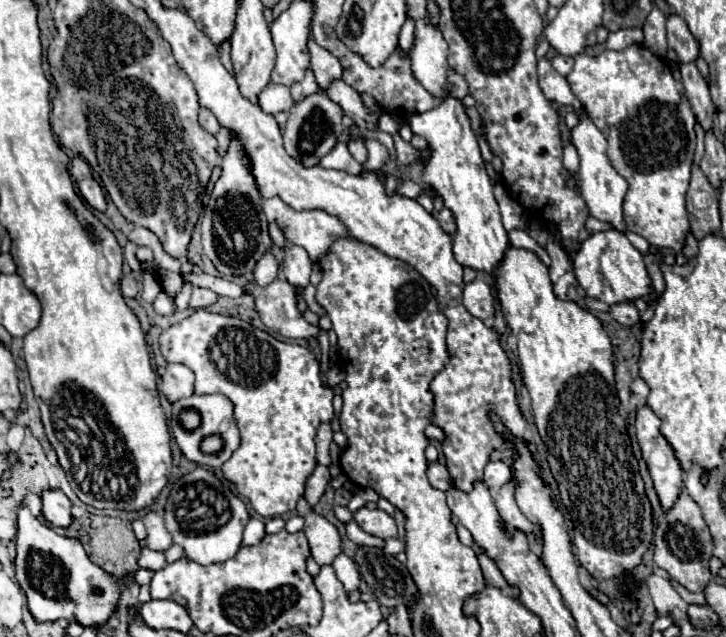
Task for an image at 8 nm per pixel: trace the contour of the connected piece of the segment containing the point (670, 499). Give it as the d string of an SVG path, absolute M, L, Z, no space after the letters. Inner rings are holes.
M642 406L638 410L634 426L660 504L662 508L672 508L674 500L678 500L682 492L684 472L674 452L670 452L670 444L666 444L666 438L660 434L660 418L648 406Z

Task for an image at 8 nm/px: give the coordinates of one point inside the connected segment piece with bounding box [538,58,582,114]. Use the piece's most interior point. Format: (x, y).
(554, 85)

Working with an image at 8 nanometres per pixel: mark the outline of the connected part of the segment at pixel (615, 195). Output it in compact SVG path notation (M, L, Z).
M584 116L578 126L572 130L572 144L576 146L578 154L580 154L580 192L586 200L586 206L590 210L590 216L602 220L602 222L610 222L616 230L624 232L626 224L624 224L624 216L622 216L622 202L624 196L628 192L628 182L626 178L618 176L618 172L614 172L608 156L606 156L606 138L604 134L592 124L592 120L588 116Z

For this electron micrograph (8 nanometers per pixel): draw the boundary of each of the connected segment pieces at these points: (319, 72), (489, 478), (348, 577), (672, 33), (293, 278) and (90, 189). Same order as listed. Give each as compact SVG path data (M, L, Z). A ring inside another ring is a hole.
M314 40L308 42L308 52L310 52L310 68L322 90L330 88L334 80L342 78L342 64L338 58L334 58L330 52L320 48Z
M496 460L496 462L490 462L486 466L486 470L484 470L484 484L490 488L492 494L496 494L500 490L500 486L506 484L508 480L510 480L510 468L504 462Z
M344 552L338 554L338 556L334 558L332 568L334 568L338 580L344 584L346 592L352 592L352 590L356 590L356 588L360 586L360 574L358 574L358 568L356 568L354 560L350 560Z
M672 14L666 18L666 32L668 46L676 50L680 62L696 62L700 58L700 44L680 16Z
M288 246L284 250L284 274L286 274L286 280L292 284L292 286L308 286L310 284L310 270L312 270L312 262L310 258L306 256L306 250L304 248L298 248L298 246Z
M94 178L82 180L82 182L78 184L78 188L80 188L80 194L86 198L86 202L88 202L92 208L96 208L96 210L100 210L100 212L106 210L104 190L102 190L102 186L100 186Z

